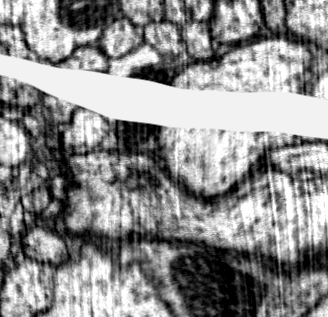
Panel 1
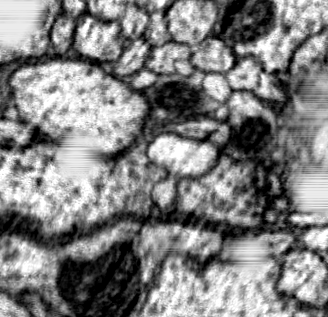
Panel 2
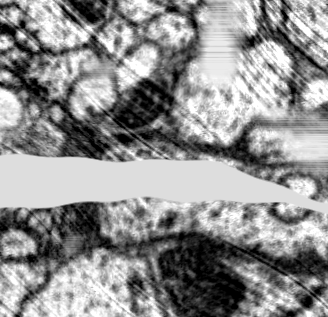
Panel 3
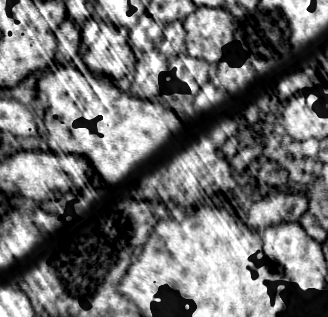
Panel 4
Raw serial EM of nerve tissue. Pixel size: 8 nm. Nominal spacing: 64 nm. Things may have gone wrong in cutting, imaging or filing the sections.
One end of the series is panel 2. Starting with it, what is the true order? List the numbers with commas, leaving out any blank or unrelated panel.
2, 1, 4, 3

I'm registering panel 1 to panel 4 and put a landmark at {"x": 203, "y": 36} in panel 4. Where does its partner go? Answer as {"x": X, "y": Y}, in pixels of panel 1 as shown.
{"x": 146, "y": 2}

